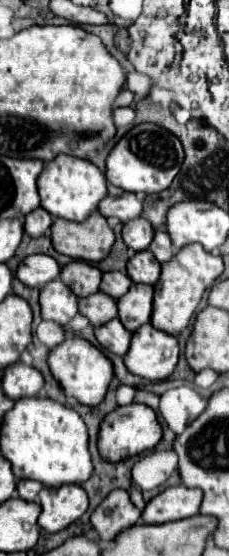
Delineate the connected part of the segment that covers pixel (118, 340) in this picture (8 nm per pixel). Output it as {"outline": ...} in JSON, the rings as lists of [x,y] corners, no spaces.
{"outline":[[[118,318],[108,320],[106,326],[94,328],[94,334],[96,334],[96,340],[100,342],[100,346],[104,346],[106,350],[110,350],[118,356],[124,356],[130,348],[132,334],[122,326],[122,322]]]}

